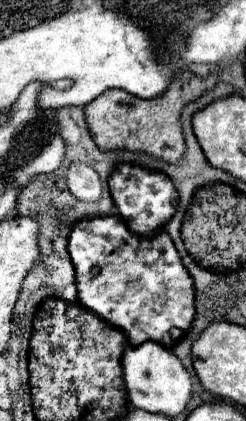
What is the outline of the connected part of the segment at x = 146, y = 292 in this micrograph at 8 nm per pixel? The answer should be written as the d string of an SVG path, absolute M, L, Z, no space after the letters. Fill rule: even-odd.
M86 216L68 236L68 254L76 270L78 302L126 332L132 346L154 340L172 348L176 340L170 328L190 328L194 320L194 282L164 228L156 236L136 236L120 216Z

